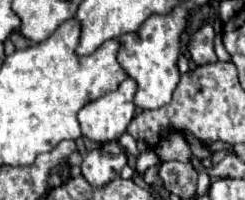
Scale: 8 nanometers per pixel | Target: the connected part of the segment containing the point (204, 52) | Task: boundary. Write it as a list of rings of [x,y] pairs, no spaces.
[[[205,25],[191,39],[189,51],[191,51],[191,57],[193,57],[193,61],[197,65],[207,65],[207,63],[215,63],[217,61],[217,55],[215,55],[215,49],[213,49],[213,37],[215,37],[213,27]]]

